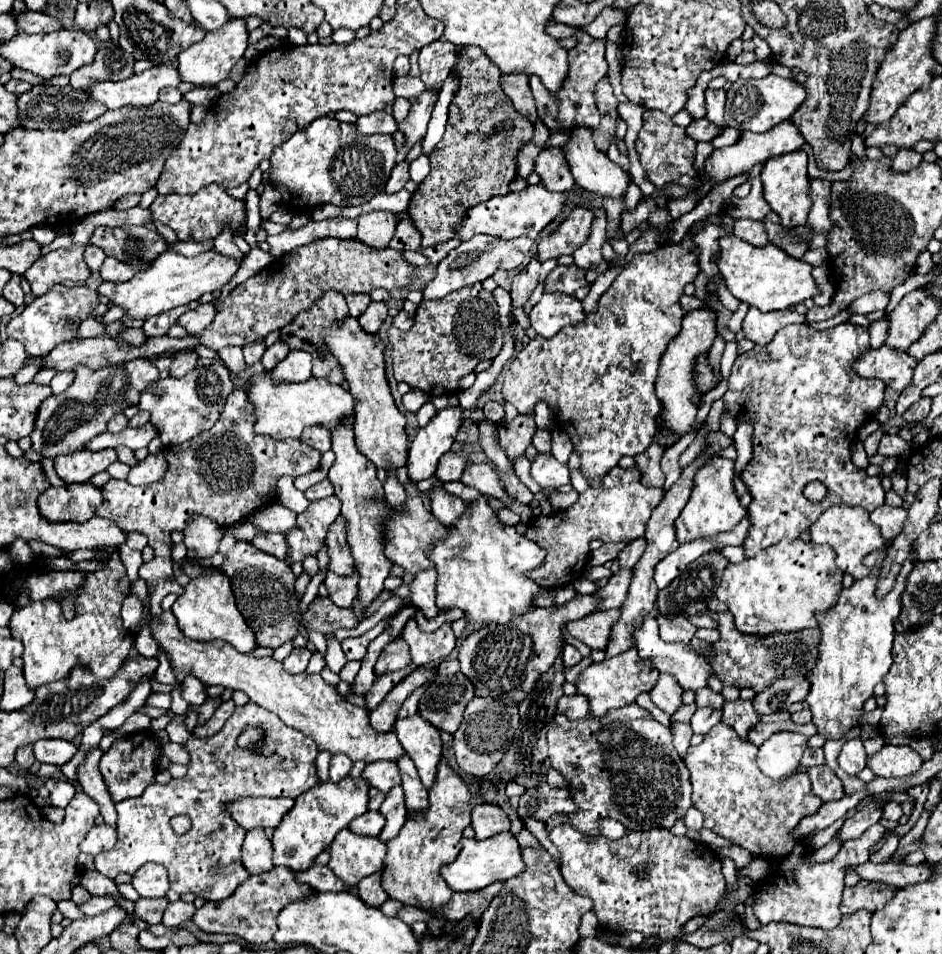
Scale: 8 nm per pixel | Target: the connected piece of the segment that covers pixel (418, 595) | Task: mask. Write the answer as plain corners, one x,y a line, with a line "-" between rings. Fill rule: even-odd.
426,569
418,573
410,585
412,605
418,607
428,619
434,619
440,613
436,605
436,581
438,581
436,569

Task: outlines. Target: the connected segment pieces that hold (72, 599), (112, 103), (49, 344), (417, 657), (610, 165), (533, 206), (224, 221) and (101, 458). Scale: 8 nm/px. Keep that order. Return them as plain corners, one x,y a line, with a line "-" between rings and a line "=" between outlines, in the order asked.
50,571
36,573
26,577
26,589
30,599
44,601
46,597
54,597
62,605
62,613
66,619
74,619
76,615
76,599
78,589
84,585
86,573
80,571
=
168,63
146,69
124,81
102,81
84,89
90,101
106,105
106,109
120,109
124,105
152,105
158,101
158,91
164,87
178,87
180,75
=
56,285
46,295
36,297
20,315
8,323
8,337
20,341
34,357
48,355
56,345
76,339
78,327
100,305
100,295
84,285
=
408,621
402,631
402,639
410,645
414,667
438,663
456,647
456,637
450,629
450,623
444,623
434,633
422,633
416,621
=
576,127
576,129
572,129
570,137
572,137
572,141
568,145
564,145
562,149
566,153
566,161
572,169
576,185
580,185
584,191
588,191
592,195
600,195
600,197
612,197
612,199
624,197
628,191
628,185
630,185
630,175
618,163
610,161
606,157
606,153
596,149
596,145
592,141
592,129
=
530,185
524,191
516,191
516,193
508,193
504,197
492,197
476,207
472,207
466,217
464,223
458,227
458,237
462,241
478,235
478,233
486,233
486,235
496,235
496,237
504,237
504,239
514,239
520,235
528,235
532,239
538,237
538,233
550,225
558,213
564,211
568,201
568,193
550,193
548,189
544,189
544,185
=
208,185
194,195
158,195
156,201
150,205
150,213
156,221
172,227
180,241
200,241
202,243
208,239
216,239
224,231
224,227
230,225
234,243
238,245
238,249
244,255
250,251
250,247
244,241
244,235
240,231
244,227
244,219
246,219
244,201
230,197
222,185
=
82,449
72,455
60,455
54,459
54,469
58,477
66,483
84,483
100,471
106,471
114,461
118,461
114,449
88,451

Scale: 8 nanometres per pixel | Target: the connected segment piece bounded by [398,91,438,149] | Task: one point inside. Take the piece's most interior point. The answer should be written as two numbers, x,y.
414,126

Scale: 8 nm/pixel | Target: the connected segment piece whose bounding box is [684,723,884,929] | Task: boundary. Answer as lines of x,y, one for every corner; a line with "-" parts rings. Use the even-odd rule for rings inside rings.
718,723
710,733
704,735
704,741
696,747
690,747
684,763
690,771
690,783
692,783
692,803
696,809
704,813
704,827
738,843
740,847
748,849
750,853
770,853
766,859
770,863
770,877
764,887
758,887
760,891
760,901
754,905
754,913
762,925
772,923
772,921
786,921
794,925
816,925
820,929
834,929
840,923
840,899
842,899
842,889
844,889
844,867
852,865
862,865
868,861
872,845
882,839
884,827
880,823
872,825
872,829
866,829
862,837
854,841
846,841
838,855
828,861
828,863
810,863
808,851
802,841
794,839
794,827
798,821
806,815
812,815
820,809
822,801
816,797
810,789
810,781
806,773
796,773
794,777
788,777
786,781
772,781
766,777
758,765
756,765
756,751
750,741
742,741
736,731
724,723

